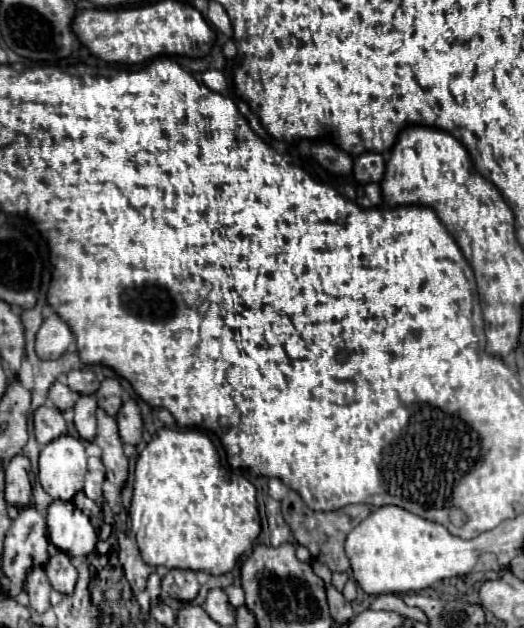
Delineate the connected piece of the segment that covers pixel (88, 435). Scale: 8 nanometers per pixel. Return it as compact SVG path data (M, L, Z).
M80 395L74 405L74 425L82 439L94 441L96 437L96 399L92 395Z

